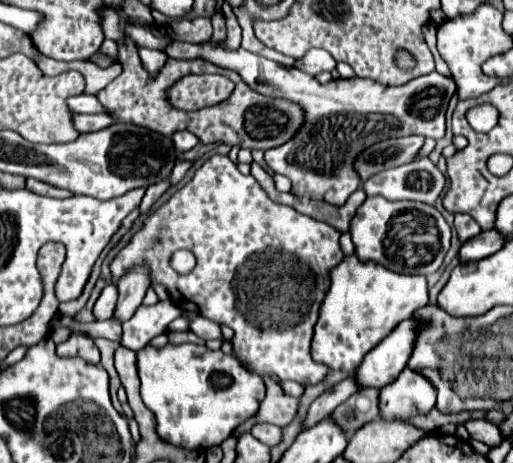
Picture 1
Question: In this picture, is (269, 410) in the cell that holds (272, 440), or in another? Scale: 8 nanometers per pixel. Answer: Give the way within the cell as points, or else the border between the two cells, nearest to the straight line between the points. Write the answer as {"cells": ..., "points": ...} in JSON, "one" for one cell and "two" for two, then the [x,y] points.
{"cells":"two","points":[[251,433],[253,426],[256,426],[260,423],[271,423],[272,425],[277,425],[278,427],[283,428]]}

